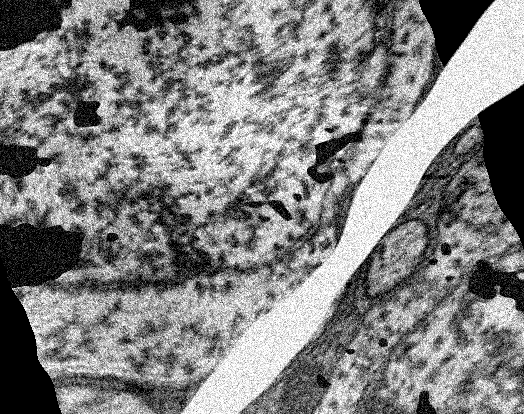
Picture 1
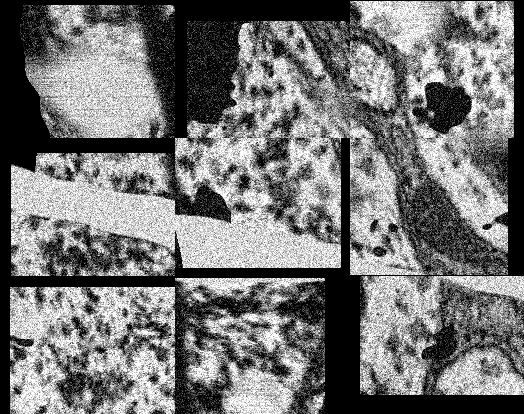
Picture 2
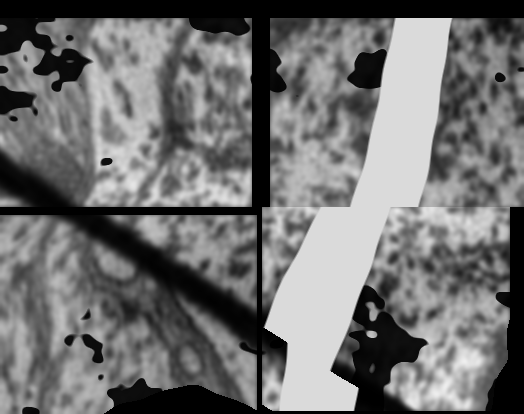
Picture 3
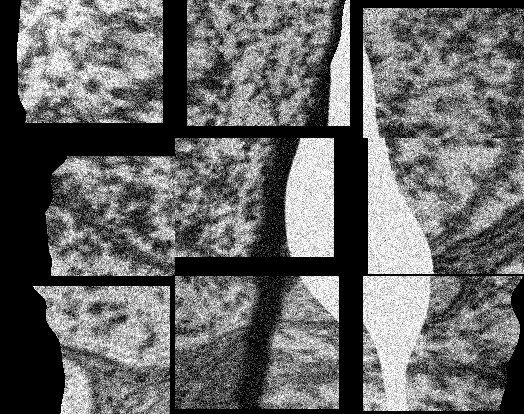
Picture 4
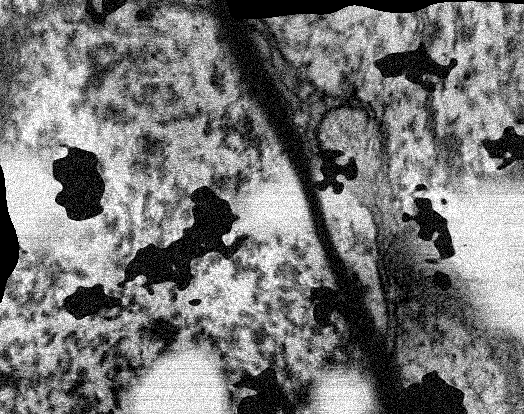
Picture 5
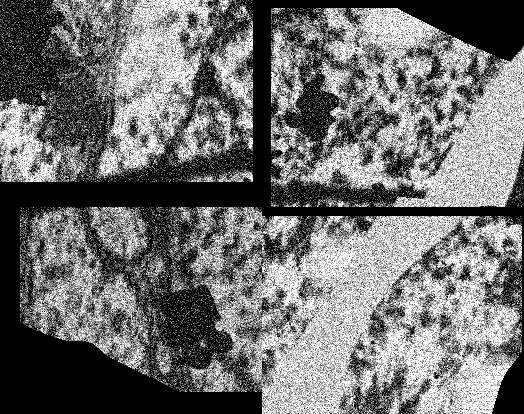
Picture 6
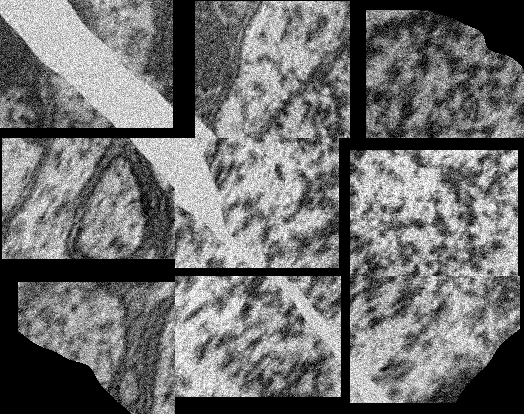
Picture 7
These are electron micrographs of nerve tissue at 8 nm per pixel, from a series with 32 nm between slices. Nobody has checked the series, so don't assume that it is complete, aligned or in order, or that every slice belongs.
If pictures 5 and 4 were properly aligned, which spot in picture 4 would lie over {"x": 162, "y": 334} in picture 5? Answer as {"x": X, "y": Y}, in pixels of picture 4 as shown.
{"x": 212, "y": 75}

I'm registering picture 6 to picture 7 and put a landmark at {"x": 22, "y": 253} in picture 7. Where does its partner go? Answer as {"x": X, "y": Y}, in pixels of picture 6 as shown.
{"x": 54, "y": 258}

